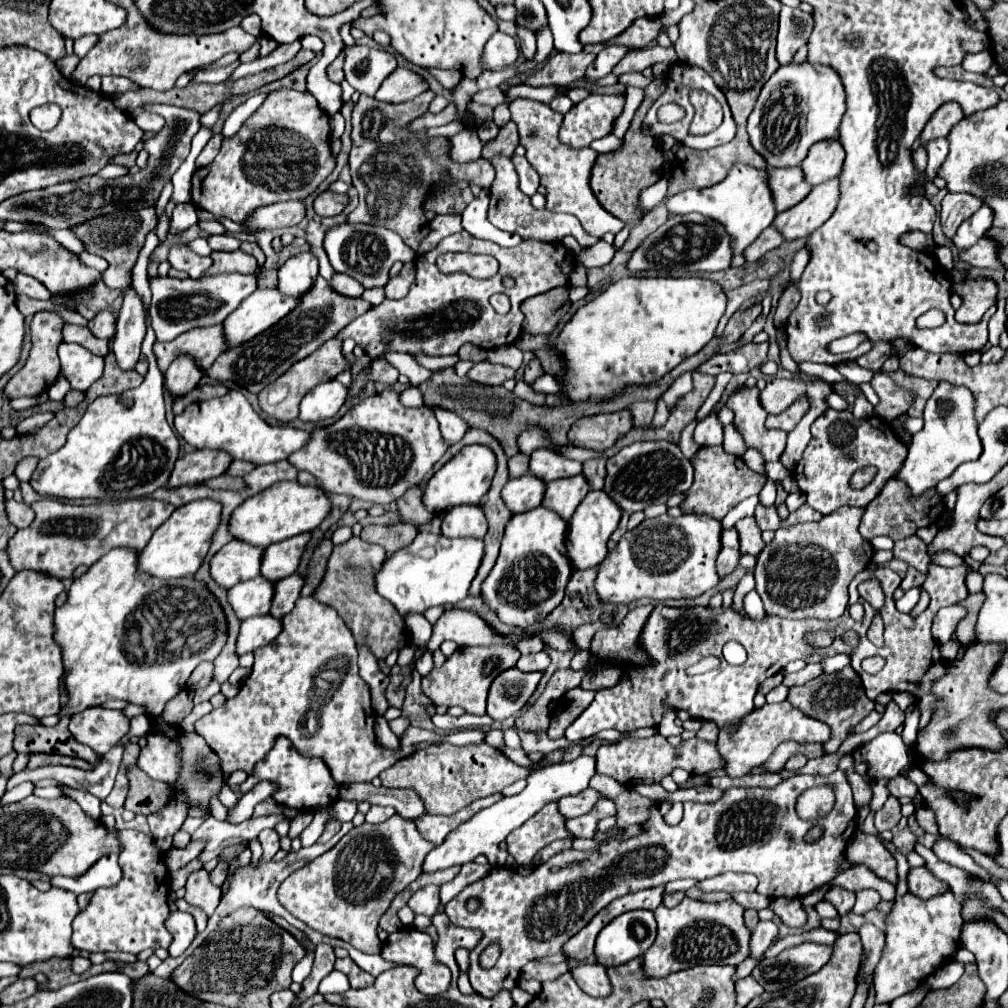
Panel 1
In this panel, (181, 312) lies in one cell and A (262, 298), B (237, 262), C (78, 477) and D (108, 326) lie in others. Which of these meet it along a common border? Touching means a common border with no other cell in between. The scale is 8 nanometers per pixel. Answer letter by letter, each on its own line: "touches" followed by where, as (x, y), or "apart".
A: touches (238, 305)
B: touches (231, 272)
C: touches (152, 330)
D: apart

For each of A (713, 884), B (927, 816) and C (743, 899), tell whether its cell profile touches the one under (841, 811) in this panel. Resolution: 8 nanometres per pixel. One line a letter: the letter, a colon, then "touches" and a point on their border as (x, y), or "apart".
A: touches (734, 872)
B: apart
C: touches (762, 895)

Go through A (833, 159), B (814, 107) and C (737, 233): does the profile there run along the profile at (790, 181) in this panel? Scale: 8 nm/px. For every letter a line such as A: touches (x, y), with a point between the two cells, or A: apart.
A: touches (804, 177)
B: touches (783, 167)
C: touches (770, 191)

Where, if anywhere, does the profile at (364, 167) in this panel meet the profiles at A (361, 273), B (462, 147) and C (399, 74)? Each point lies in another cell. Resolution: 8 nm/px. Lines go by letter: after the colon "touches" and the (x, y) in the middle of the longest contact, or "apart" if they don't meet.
A: touches (359, 222)
B: touches (458, 161)
C: touches (400, 101)

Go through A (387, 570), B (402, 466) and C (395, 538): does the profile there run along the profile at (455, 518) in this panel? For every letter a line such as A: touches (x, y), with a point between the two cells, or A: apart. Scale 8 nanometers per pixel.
A: touches (461, 538)
B: apart
C: apart

